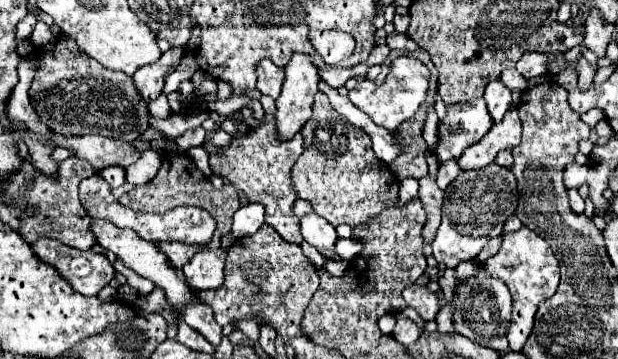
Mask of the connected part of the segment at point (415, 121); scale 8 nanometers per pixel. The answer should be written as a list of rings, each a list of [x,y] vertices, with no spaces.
[[[423,49],[408,52],[408,56],[414,56],[425,65],[430,71],[429,91],[425,103],[421,105],[416,114],[405,121],[401,127],[401,133],[397,129],[395,132],[400,136],[403,151],[390,164],[389,169],[397,177],[398,181],[405,178],[421,179],[427,175],[427,161],[425,161],[425,151],[427,143],[421,137],[423,123],[425,123],[426,113],[435,104],[435,95],[438,92],[438,71],[432,63],[429,54]]]

